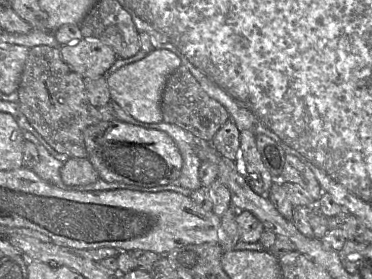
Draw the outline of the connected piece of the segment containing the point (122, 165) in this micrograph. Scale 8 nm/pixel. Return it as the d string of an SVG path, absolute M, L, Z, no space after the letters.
M118 119L100 121L84 131L88 159L101 179L141 187L177 185L183 166L182 155L165 132L139 127Z

